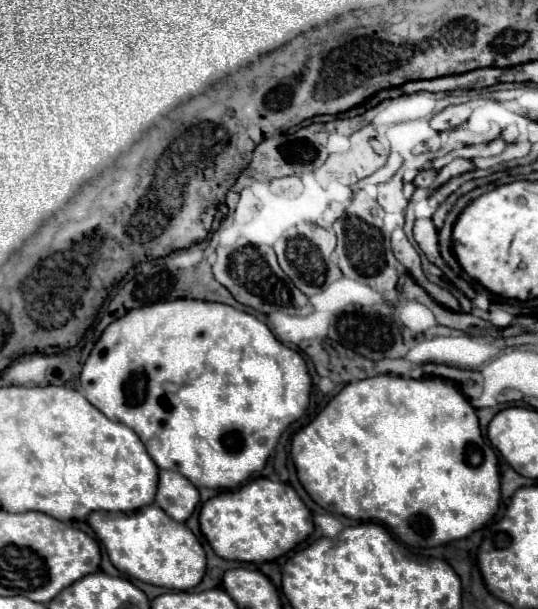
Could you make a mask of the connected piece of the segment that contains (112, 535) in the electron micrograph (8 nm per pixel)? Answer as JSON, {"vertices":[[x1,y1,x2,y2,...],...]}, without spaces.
{"vertices":[[148,505,130,513,94,511,88,525,108,551,112,565,132,579,150,585,188,591,196,587,206,571,206,555,196,535,184,525,174,523,158,505]]}

